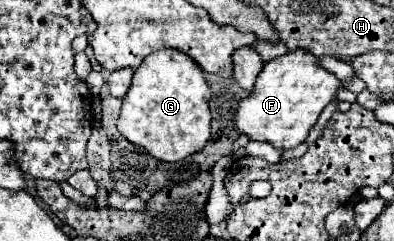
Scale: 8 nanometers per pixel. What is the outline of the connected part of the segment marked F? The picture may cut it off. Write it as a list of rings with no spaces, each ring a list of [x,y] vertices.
[[[305,49],[287,51],[285,55],[265,63],[255,81],[255,89],[239,103],[235,125],[241,133],[249,135],[249,139],[269,141],[279,149],[291,149],[307,139],[319,113],[335,99],[339,87],[341,79],[323,69],[313,53]]]

